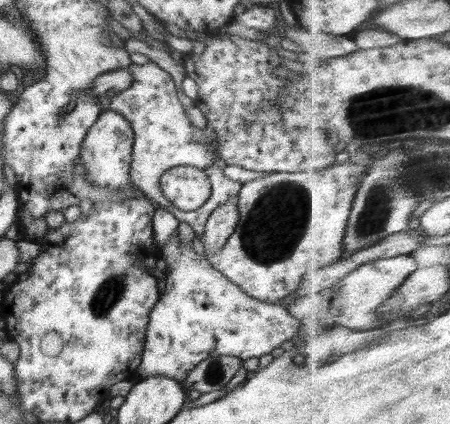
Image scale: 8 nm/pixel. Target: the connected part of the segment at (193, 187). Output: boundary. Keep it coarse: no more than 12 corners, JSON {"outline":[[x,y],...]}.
{"outline":[[195,166],[167,169],[163,196],[183,212],[211,194],[207,174]]}

